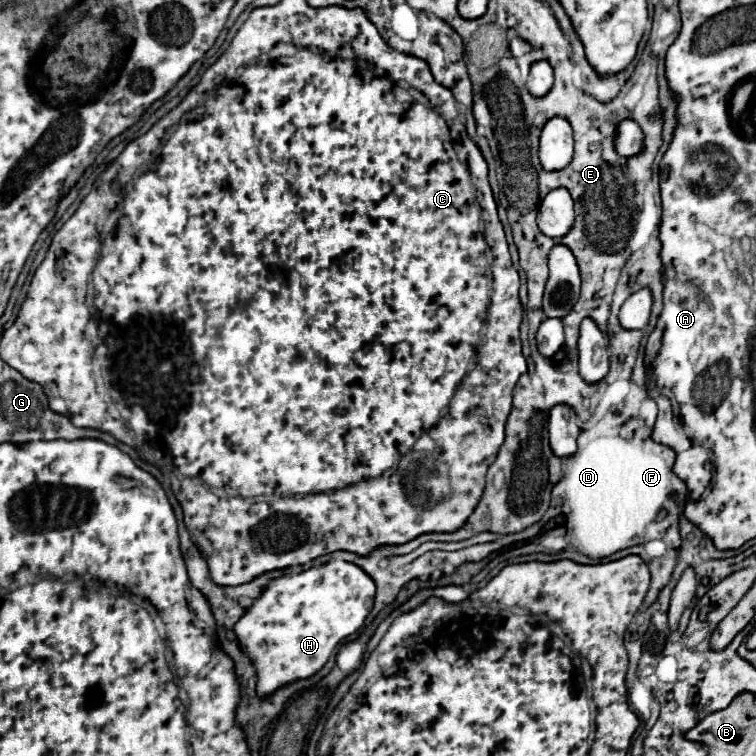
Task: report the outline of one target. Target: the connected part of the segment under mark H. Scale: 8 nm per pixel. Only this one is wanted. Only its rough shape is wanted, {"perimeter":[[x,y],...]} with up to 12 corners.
{"perimeter":[[344,560],[270,580],[234,624],[258,698],[314,676],[364,624]]}

